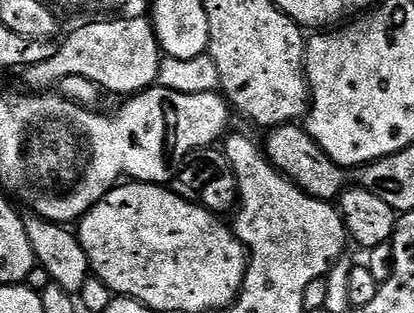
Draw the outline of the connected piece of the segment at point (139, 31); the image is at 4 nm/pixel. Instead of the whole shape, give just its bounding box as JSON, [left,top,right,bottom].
[22,17,162,97]

